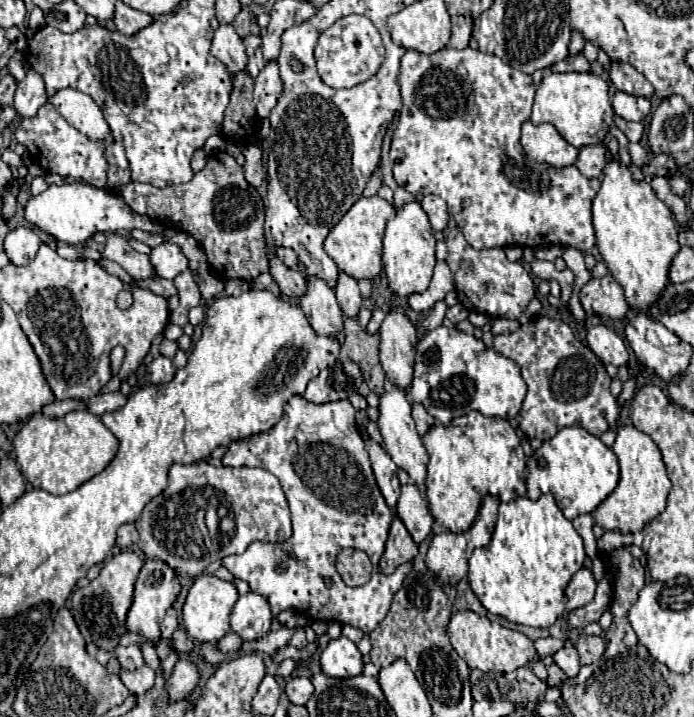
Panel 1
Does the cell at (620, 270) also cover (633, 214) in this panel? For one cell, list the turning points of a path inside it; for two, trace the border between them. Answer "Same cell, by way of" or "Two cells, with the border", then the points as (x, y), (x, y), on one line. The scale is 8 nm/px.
Same cell, by way of (620, 240)

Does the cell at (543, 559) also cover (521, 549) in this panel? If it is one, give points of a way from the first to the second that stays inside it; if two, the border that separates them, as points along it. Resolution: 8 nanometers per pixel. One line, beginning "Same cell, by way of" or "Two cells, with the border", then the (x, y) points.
Same cell, by way of (542, 566)

